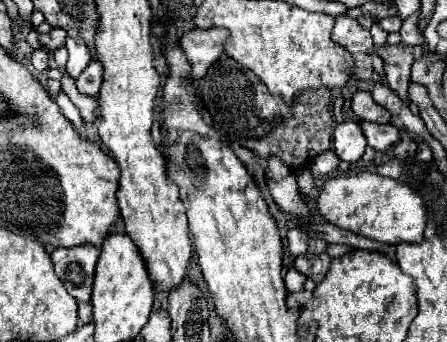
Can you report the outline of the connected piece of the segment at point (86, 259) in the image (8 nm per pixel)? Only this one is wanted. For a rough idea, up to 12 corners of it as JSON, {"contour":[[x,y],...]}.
{"contour":[[56,248],[56,276],[78,302],[90,302],[100,250]]}

